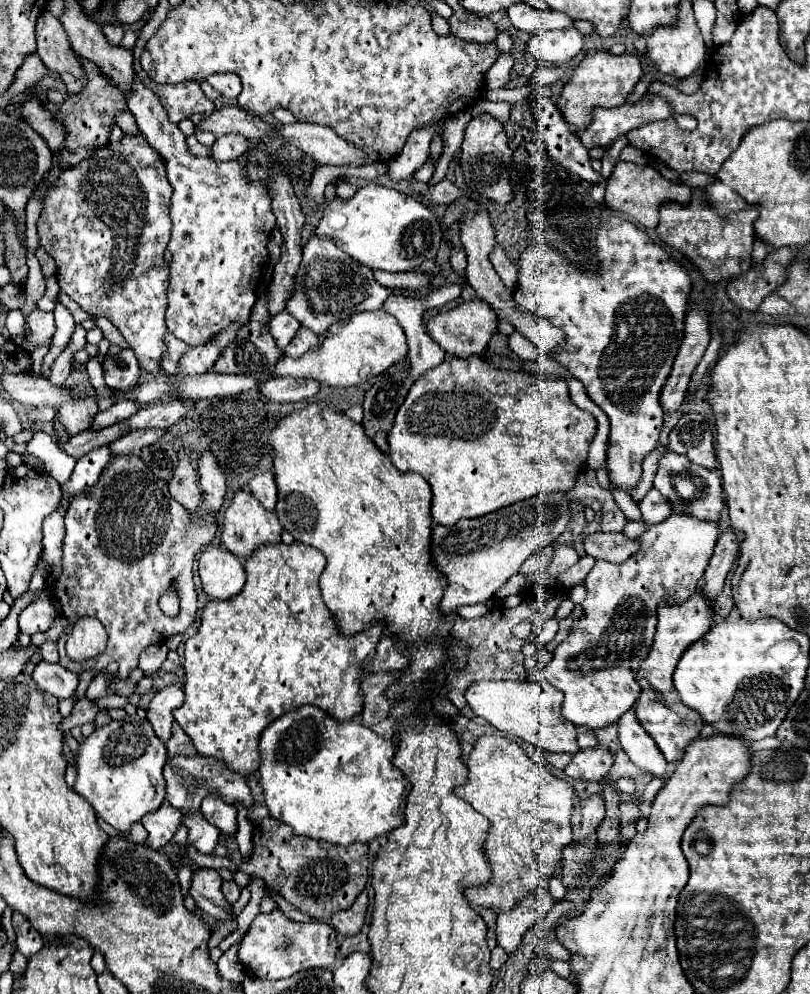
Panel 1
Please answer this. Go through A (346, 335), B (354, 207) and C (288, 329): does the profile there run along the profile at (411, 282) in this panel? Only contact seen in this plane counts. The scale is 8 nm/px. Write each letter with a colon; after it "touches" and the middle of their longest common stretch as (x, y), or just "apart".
A: apart
B: touches (392, 271)
C: apart

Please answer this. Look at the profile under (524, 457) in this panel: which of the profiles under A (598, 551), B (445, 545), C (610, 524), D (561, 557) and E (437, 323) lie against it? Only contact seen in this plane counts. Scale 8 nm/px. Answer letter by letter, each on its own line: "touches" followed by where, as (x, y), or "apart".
A: apart
B: touches (499, 508)
C: touches (576, 477)
D: apart
E: touches (464, 357)

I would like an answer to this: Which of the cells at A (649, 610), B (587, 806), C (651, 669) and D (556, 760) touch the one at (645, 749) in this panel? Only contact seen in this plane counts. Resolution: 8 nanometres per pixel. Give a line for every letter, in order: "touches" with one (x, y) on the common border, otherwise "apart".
A: touches (624, 713)
B: apart
C: touches (651, 737)
D: apart

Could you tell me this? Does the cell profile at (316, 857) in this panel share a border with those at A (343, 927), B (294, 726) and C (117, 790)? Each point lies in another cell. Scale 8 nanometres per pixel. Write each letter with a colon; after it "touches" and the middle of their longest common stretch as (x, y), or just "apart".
A: touches (346, 908)
B: touches (314, 838)
C: apart

